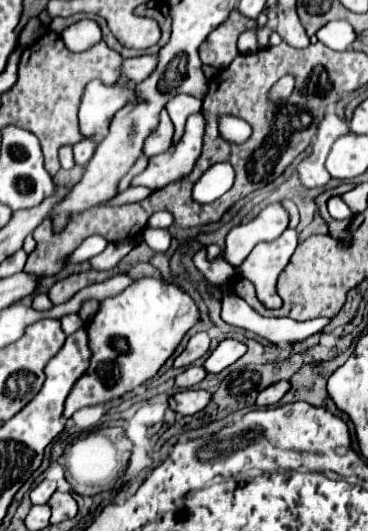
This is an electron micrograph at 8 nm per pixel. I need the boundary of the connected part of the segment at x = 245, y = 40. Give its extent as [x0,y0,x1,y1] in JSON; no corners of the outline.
[238,30,258,54]

